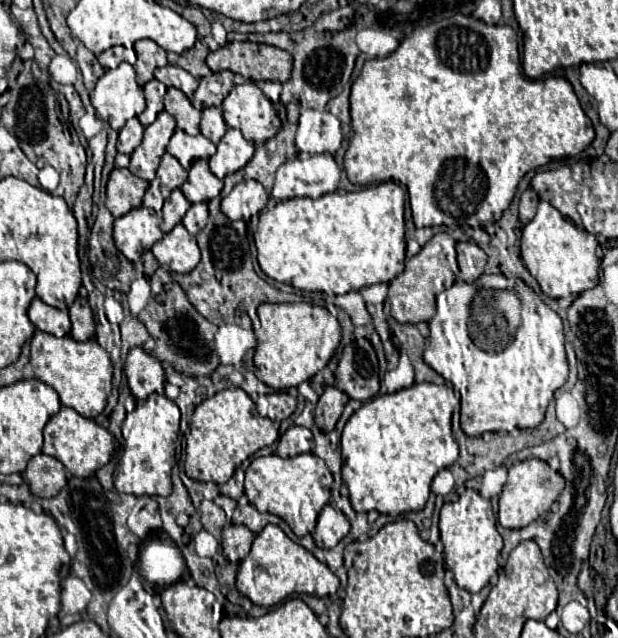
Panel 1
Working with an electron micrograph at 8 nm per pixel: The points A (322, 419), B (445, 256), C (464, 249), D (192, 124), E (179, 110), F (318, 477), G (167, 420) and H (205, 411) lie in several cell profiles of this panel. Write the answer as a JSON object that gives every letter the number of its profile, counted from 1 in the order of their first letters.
{"A":1,"B":2,"C":3,"D":4,"E":4,"F":5,"G":6,"H":7}

